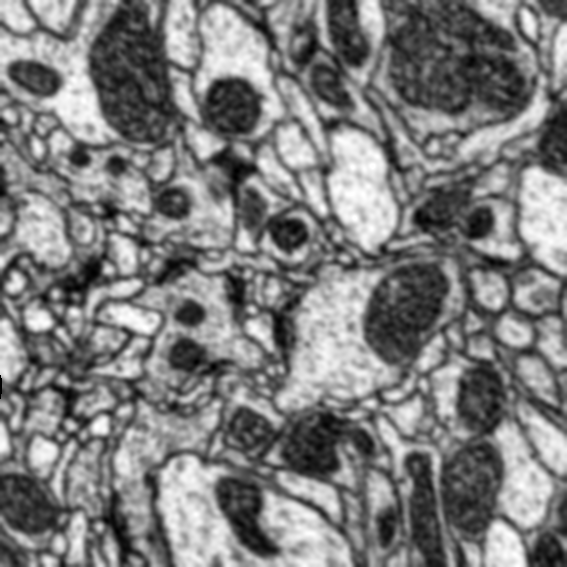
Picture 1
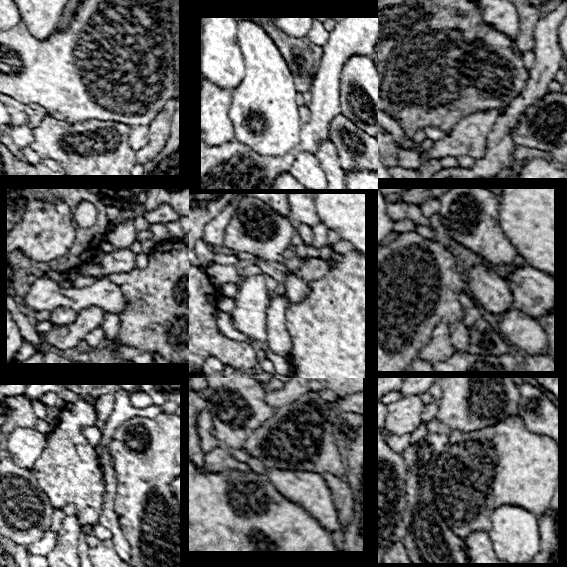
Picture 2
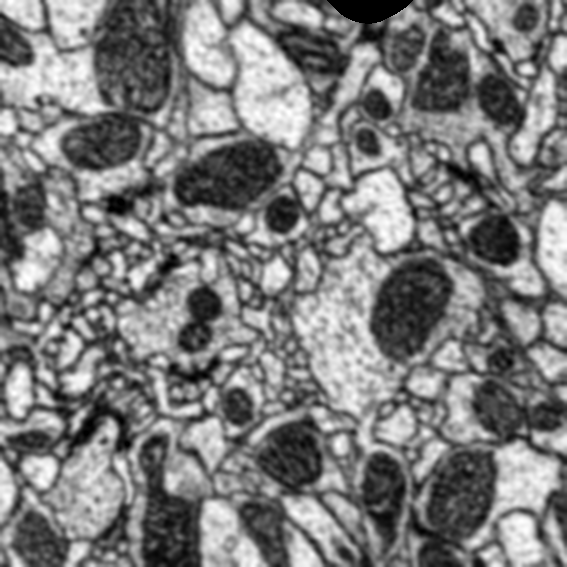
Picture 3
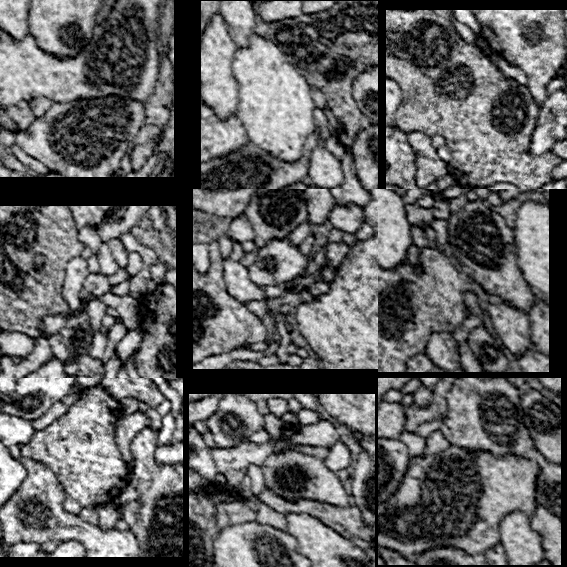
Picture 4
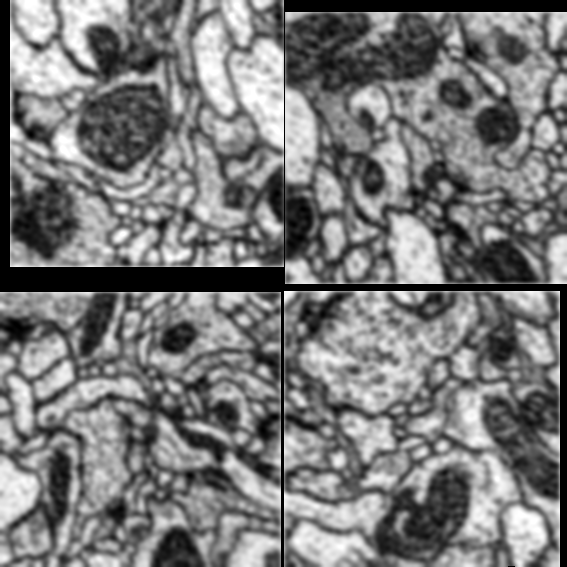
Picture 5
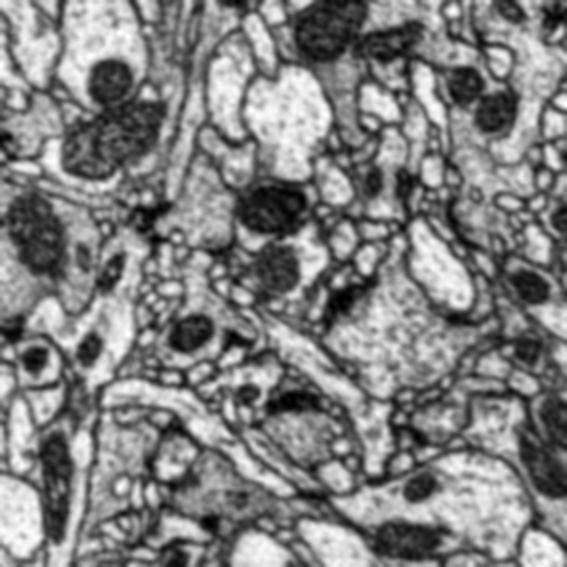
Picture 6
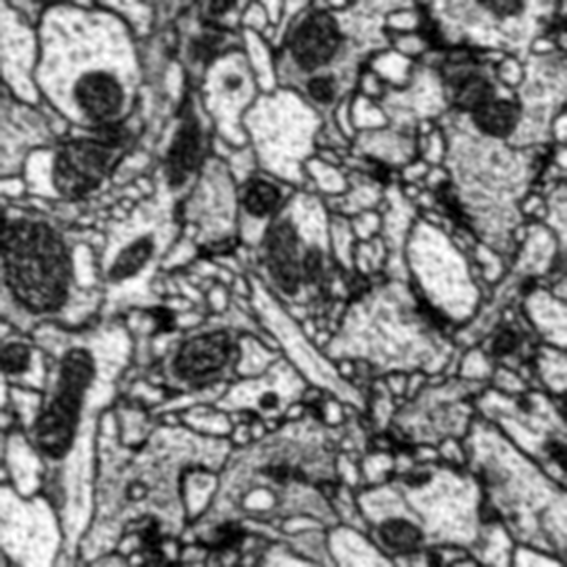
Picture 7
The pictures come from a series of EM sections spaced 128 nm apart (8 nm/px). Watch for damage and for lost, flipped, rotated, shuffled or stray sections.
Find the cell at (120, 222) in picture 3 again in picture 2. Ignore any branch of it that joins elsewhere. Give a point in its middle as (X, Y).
(164, 215)

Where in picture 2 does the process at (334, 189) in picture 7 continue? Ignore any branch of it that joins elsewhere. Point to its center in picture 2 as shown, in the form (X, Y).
(307, 169)

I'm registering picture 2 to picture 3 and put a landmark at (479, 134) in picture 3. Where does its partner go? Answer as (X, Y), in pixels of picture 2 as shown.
(473, 114)

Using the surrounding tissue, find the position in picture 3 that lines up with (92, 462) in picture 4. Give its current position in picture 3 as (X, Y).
(99, 493)

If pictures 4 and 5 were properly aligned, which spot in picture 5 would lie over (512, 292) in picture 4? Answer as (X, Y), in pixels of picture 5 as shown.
(523, 298)

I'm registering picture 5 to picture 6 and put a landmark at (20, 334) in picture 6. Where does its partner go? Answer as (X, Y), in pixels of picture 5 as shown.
(25, 336)

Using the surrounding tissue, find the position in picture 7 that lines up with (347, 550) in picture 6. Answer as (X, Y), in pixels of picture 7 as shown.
(351, 539)

